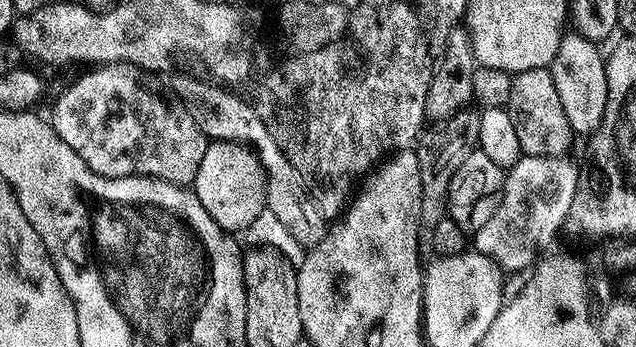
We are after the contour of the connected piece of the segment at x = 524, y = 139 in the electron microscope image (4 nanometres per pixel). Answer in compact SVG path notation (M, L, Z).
M538 67L518 72L512 78L511 96L506 108L513 117L513 125L517 125L517 141L521 141L523 154L553 157L570 152L573 132L565 117L565 109L561 109L561 97L557 97L557 85L553 85L548 68Z

